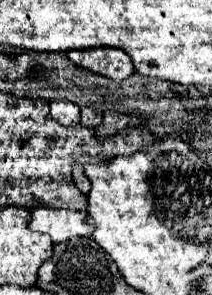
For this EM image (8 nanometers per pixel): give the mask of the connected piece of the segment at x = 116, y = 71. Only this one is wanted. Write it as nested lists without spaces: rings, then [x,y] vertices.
[[[113,47],[75,49],[75,51],[69,51],[67,57],[83,69],[115,81],[123,81],[129,75],[133,75],[133,61],[121,49],[113,49]]]

